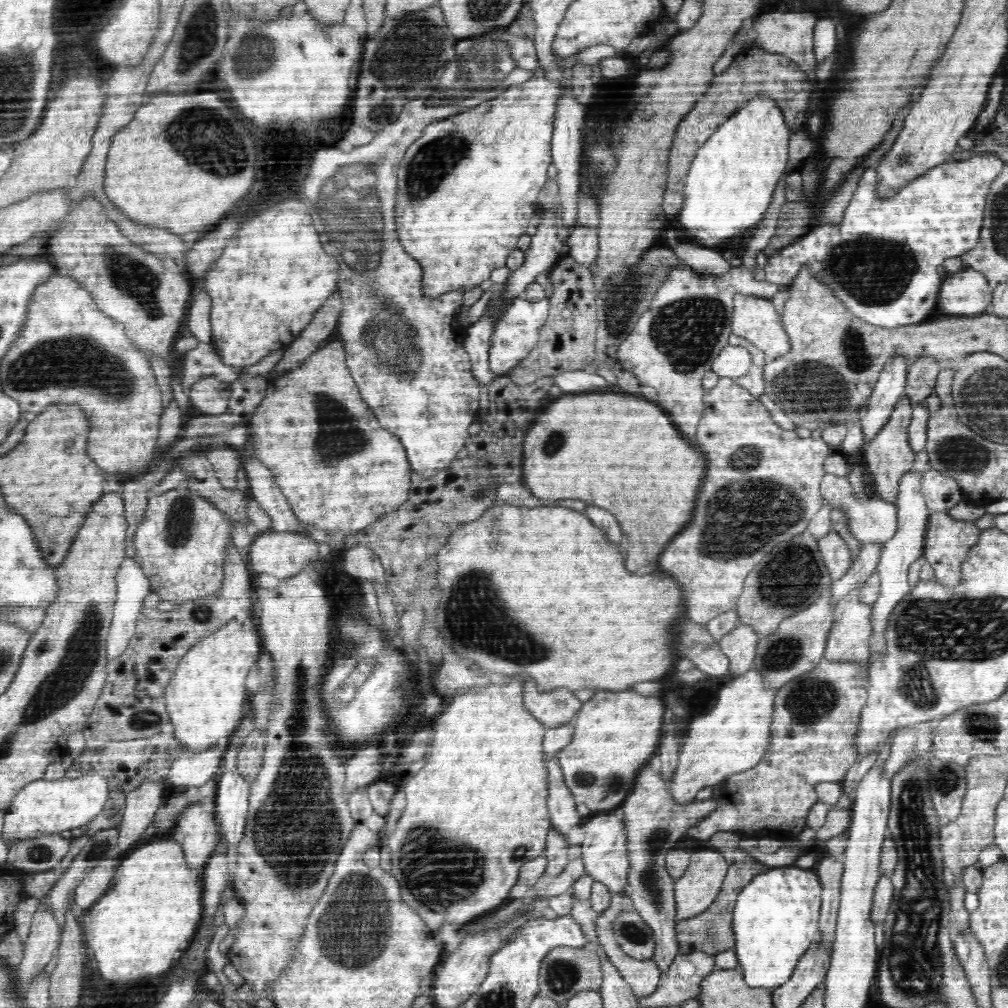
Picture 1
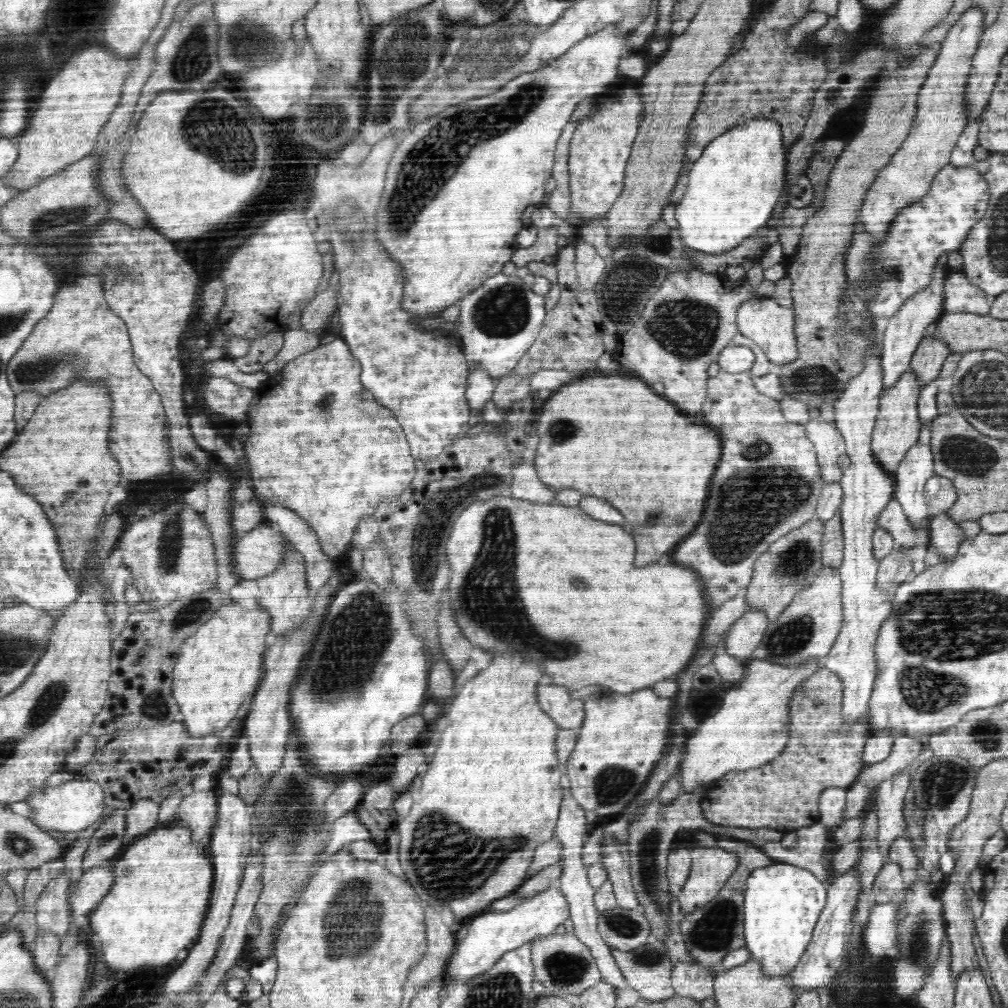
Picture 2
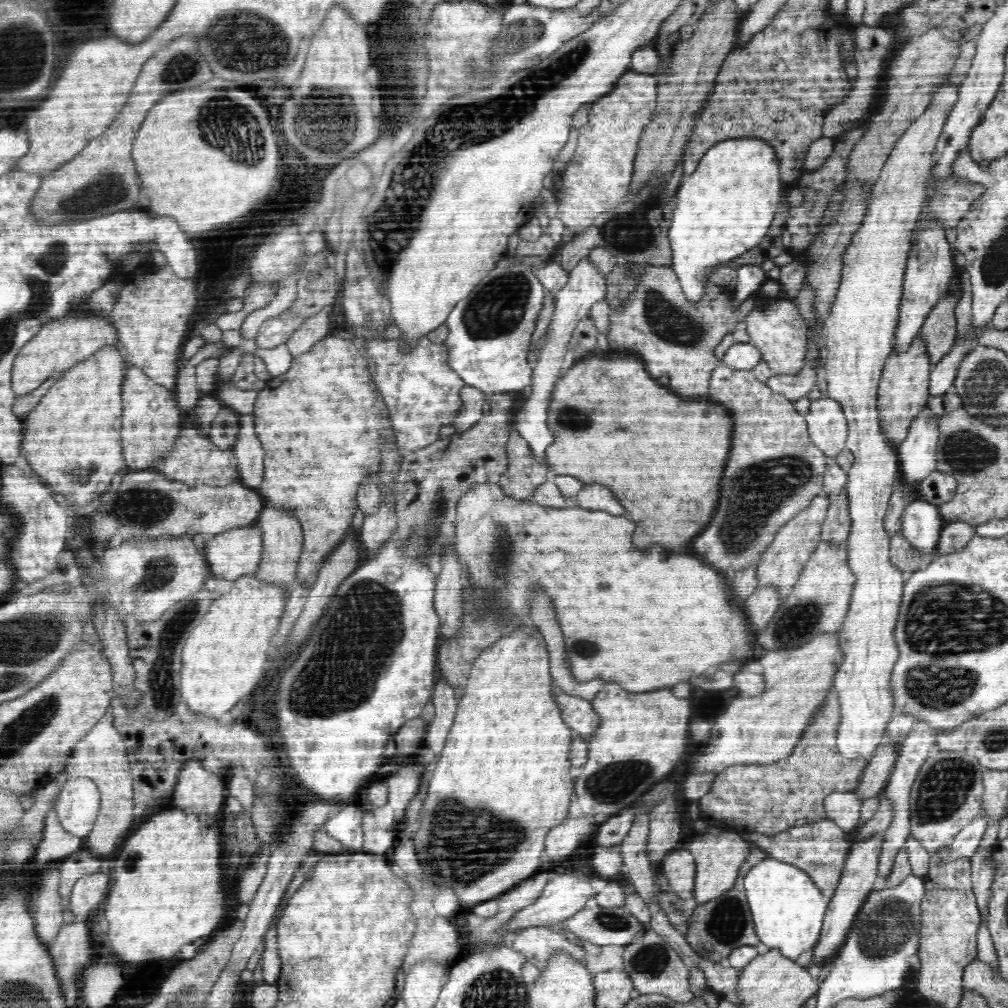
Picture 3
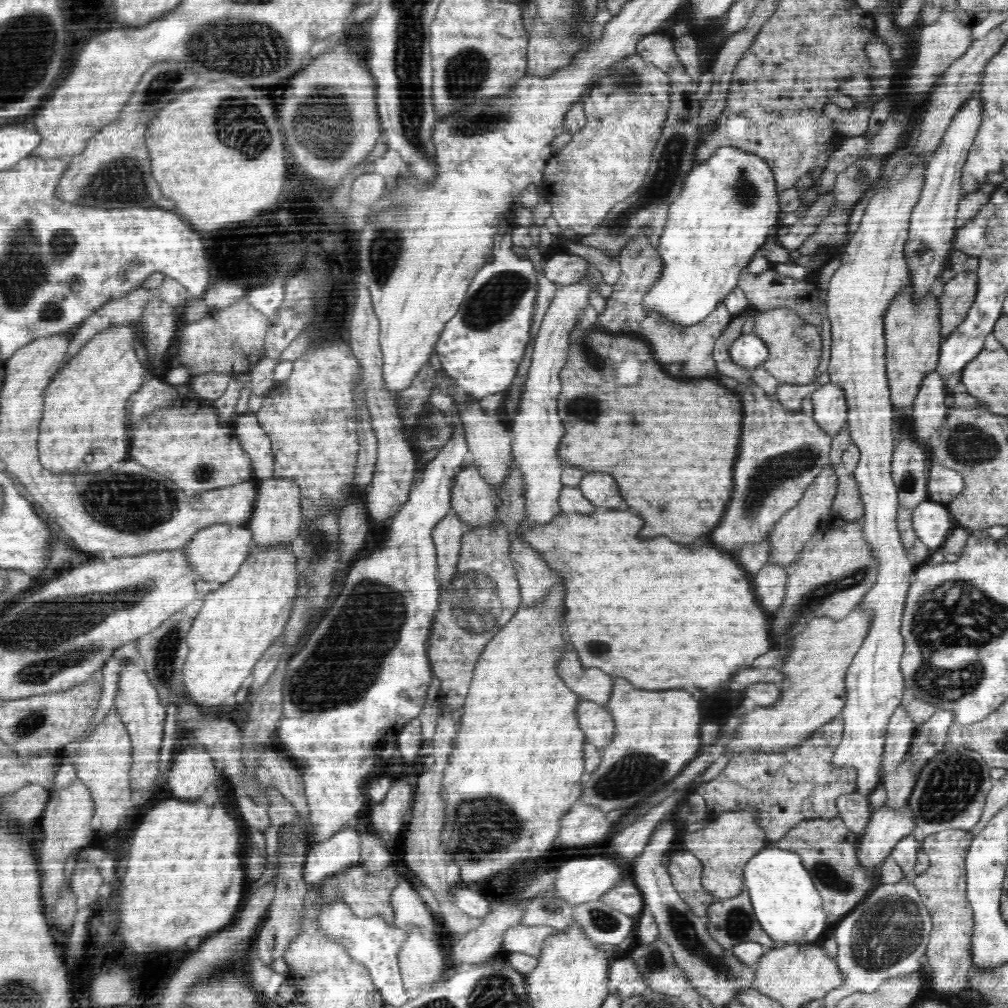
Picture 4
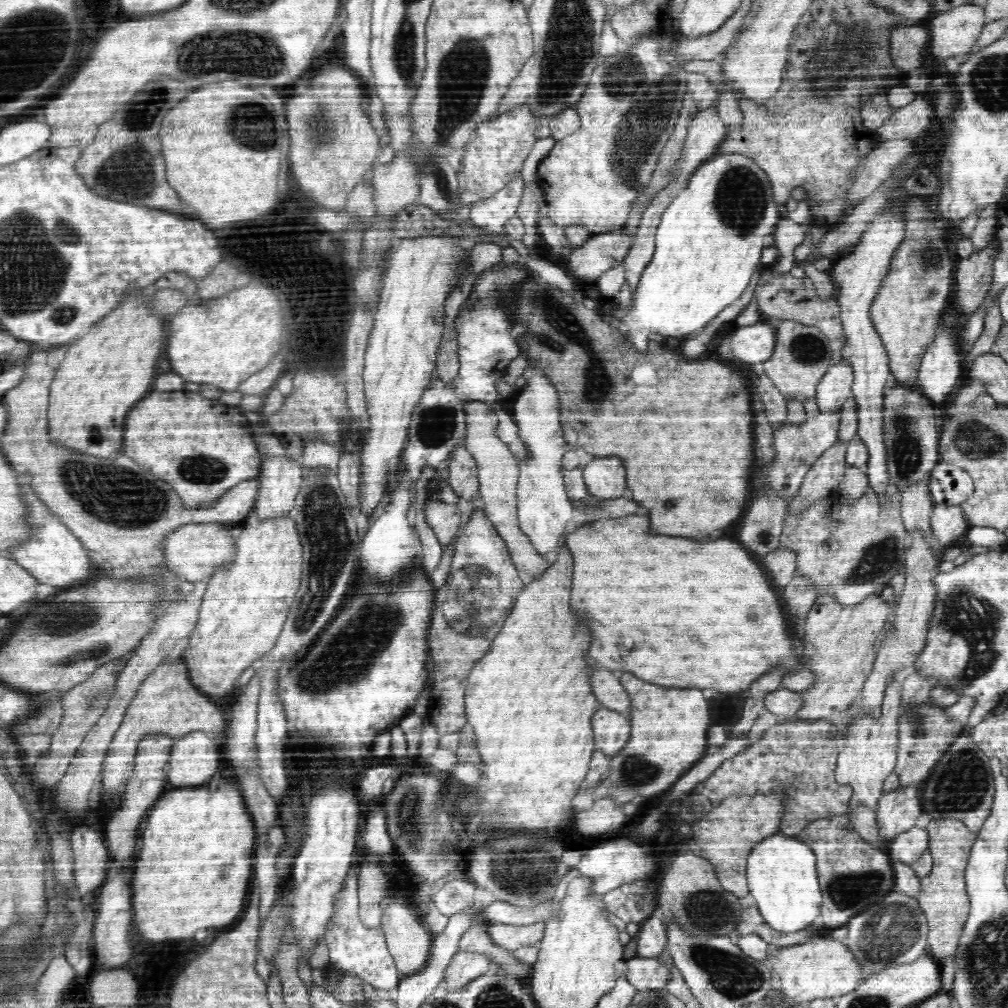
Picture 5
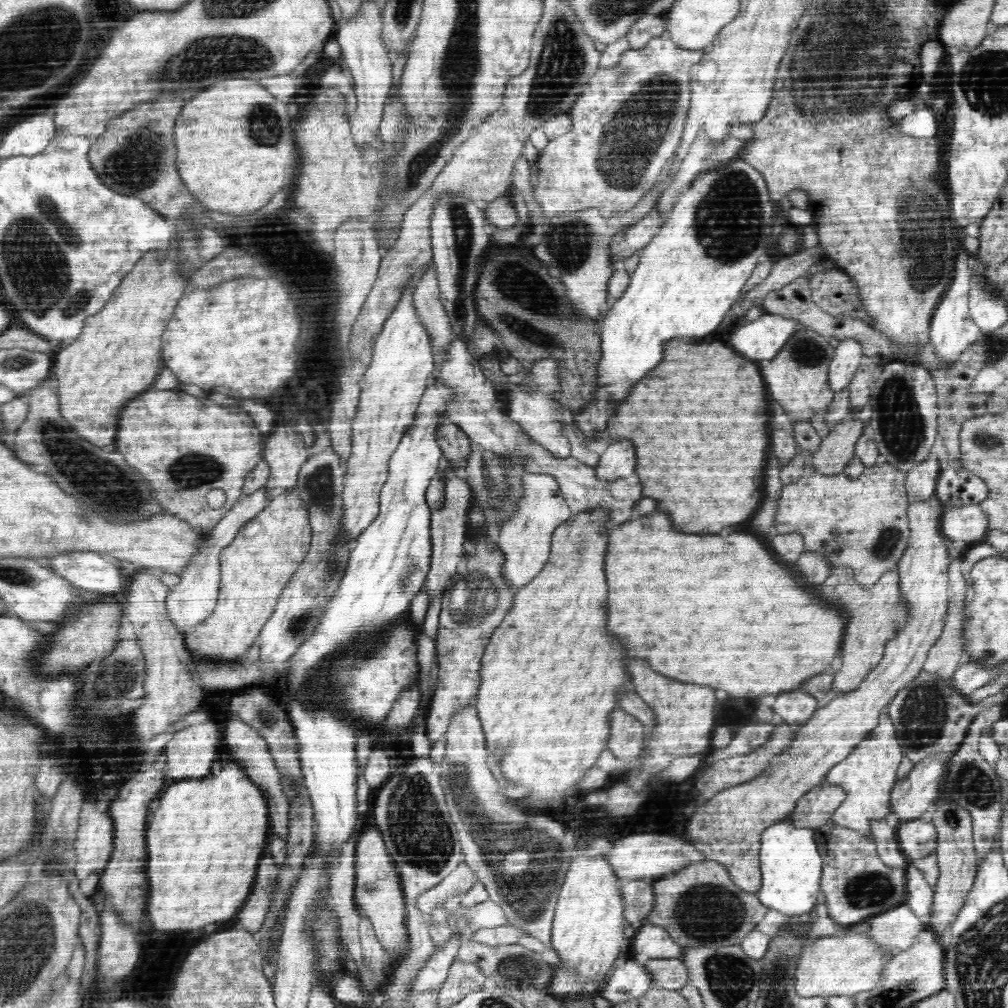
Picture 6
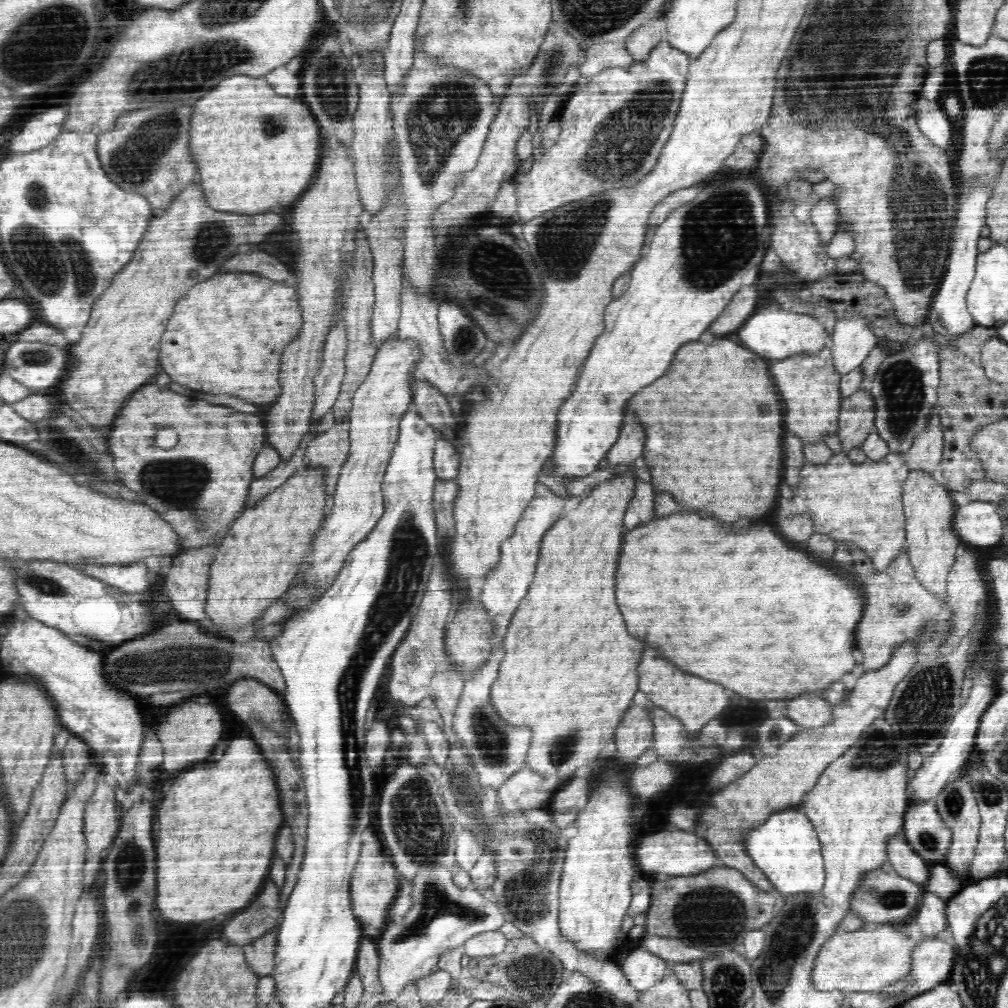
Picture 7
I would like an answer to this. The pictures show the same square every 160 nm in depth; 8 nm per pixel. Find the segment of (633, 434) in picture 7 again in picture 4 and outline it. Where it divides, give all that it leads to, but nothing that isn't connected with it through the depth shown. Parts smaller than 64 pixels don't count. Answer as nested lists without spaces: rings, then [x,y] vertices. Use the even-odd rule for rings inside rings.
[[[588,472],[580,481],[582,494],[600,509],[622,509],[624,502],[620,498],[619,486],[607,472]]]

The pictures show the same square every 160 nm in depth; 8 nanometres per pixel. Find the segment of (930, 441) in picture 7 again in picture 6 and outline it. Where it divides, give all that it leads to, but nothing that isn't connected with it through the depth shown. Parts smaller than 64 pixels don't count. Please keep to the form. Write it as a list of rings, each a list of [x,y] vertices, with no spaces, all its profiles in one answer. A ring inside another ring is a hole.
[[[934,452],[928,454],[924,462],[918,462],[916,468],[906,473],[905,487],[907,490],[907,502],[915,502],[916,499],[935,498],[936,483],[942,468]]]

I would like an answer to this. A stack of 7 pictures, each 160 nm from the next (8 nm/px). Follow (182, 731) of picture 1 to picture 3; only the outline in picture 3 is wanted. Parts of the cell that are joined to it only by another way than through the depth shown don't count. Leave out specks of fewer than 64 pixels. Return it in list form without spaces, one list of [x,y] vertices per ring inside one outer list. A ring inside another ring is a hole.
[[[244,574],[240,576],[238,580],[234,580],[232,584],[234,584],[234,588],[230,590],[230,594],[228,594],[228,589],[222,593],[217,593],[212,604],[210,605],[210,608],[204,615],[204,618],[202,618],[198,626],[195,627],[195,629],[189,634],[189,638],[186,639],[186,643],[183,648],[181,700],[189,707],[189,711],[198,717],[210,717],[212,719],[219,720],[224,714],[230,712],[230,710],[234,708],[234,706],[236,706],[238,702],[244,698],[244,696],[252,694],[252,690],[258,686],[260,680],[265,676],[264,672],[268,666],[264,668],[264,664],[269,664],[270,661],[266,658],[266,650],[270,648],[270,640],[272,640],[272,636],[276,634],[277,628],[279,627],[280,615],[283,614],[283,610],[285,609],[286,592],[284,586],[278,586],[277,583],[274,582],[264,582],[263,580],[258,579],[256,574]]]

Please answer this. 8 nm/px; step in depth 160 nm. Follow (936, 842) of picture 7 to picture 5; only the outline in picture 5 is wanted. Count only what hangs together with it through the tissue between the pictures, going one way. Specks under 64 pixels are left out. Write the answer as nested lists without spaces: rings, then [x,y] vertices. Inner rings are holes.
[[[919,827],[901,832],[887,847],[888,855],[904,864],[911,865],[916,862],[922,853],[928,849],[929,838],[926,829]]]

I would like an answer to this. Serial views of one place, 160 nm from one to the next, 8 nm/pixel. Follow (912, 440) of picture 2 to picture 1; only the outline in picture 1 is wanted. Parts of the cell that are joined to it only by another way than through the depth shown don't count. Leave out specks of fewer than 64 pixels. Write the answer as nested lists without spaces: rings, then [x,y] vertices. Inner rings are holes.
[[[905,394],[902,398],[898,398],[898,402],[894,404],[894,410],[891,411],[890,418],[882,426],[882,430],[870,440],[871,444],[863,452],[862,461],[868,470],[870,480],[869,492],[873,493],[874,497],[894,505],[897,502],[900,480],[908,470],[911,470],[916,458],[916,454],[913,448],[910,447],[909,438],[907,437],[907,428],[913,415],[912,404]]]

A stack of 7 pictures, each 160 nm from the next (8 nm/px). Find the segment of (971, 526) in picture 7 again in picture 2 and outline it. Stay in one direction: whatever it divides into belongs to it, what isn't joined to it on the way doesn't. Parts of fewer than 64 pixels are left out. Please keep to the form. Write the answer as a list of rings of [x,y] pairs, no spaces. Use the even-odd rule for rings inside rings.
[[[893,498],[882,510],[877,518],[877,528],[883,528],[892,535],[897,548],[913,548],[918,544],[929,546],[928,519],[922,522],[920,528],[913,528],[913,524],[907,519],[901,504]]]

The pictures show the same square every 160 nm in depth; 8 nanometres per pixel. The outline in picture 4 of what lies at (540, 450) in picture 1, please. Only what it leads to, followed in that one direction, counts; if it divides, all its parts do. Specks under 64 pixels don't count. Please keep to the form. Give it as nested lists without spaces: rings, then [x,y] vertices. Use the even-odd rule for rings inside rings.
[[[580,322],[574,326],[568,338],[566,364],[559,374],[562,388],[557,400],[557,409],[565,433],[557,455],[564,465],[575,466],[585,473],[607,472],[616,478],[622,498],[626,500],[624,507],[632,508],[632,512],[638,512],[638,516],[642,516],[646,522],[644,528],[638,532],[638,538],[670,536],[674,538],[674,542],[692,544],[696,538],[716,528],[714,524],[720,522],[724,514],[722,508],[726,508],[732,496],[732,470],[740,442],[742,403],[732,392],[728,392],[714,380],[682,382],[666,376],[662,368],[654,364],[650,349],[644,342],[636,340],[636,337],[610,336],[606,332],[586,332]],[[620,366],[646,366],[644,368],[646,372],[640,372],[644,376],[640,376],[640,382],[636,382],[636,386],[622,386],[620,382],[614,382],[616,368]],[[628,390],[630,394],[626,394]],[[640,412],[644,414],[644,422]],[[688,418],[692,420],[696,418],[700,424],[692,426]],[[708,420],[710,424],[704,424]],[[668,496],[672,498],[672,504],[660,506]],[[698,508],[712,508],[712,510],[702,512]]]

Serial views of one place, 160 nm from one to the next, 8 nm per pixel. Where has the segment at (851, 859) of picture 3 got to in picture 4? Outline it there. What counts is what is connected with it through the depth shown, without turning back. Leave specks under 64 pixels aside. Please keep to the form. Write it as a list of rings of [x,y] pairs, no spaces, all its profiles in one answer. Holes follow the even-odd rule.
[[[882,806],[873,810],[871,819],[859,834],[857,861],[863,868],[877,868],[886,857],[890,856],[898,841],[910,835],[915,827],[915,820],[902,815],[898,808]]]

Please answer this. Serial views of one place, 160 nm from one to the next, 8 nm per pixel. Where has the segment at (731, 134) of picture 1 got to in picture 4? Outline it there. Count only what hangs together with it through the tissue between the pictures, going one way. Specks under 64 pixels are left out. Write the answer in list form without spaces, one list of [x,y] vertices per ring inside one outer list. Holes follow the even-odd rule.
[[[725,146],[718,149],[708,160],[692,167],[690,174],[686,176],[680,194],[678,194],[677,198],[672,202],[672,205],[670,205],[666,225],[663,227],[661,238],[658,240],[656,249],[662,257],[662,274],[658,276],[658,280],[654,282],[654,286],[650,286],[650,290],[646,290],[646,296],[643,299],[643,307],[646,309],[646,313],[658,313],[658,316],[666,317],[666,320],[674,321],[674,324],[682,326],[696,325],[697,322],[710,316],[714,308],[722,304],[724,296],[736,288],[739,274],[745,270],[746,265],[756,255],[757,250],[765,244],[767,239],[772,237],[773,230],[780,225],[778,217],[780,211],[779,193],[774,174],[770,170],[770,166],[767,165],[767,162],[763,161],[758,155],[747,153],[742,149]]]

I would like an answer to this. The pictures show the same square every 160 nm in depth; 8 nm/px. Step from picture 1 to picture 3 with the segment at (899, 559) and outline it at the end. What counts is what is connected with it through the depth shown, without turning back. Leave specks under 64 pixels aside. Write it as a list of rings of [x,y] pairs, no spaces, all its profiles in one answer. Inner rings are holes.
[[[924,406],[924,410],[910,424],[910,430],[904,442],[897,448],[899,472],[908,486],[919,486],[926,476],[930,476],[934,470],[938,469],[936,468],[936,452],[939,442],[938,423],[939,417],[935,416],[929,407]]]

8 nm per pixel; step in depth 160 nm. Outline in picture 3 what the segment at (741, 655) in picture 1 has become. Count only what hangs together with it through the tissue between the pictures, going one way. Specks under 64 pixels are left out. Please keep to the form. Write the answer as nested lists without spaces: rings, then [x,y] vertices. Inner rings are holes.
[[[760,585],[752,592],[752,596],[748,597],[745,605],[746,614],[750,614],[750,626],[754,626],[754,632],[758,634],[772,620],[781,606],[781,600],[773,586]]]

